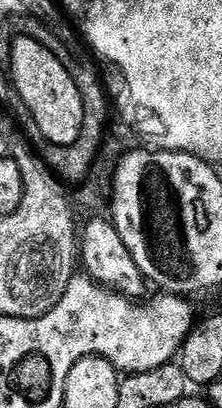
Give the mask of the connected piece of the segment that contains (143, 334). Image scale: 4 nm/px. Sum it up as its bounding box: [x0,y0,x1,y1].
[25,275,197,375]

